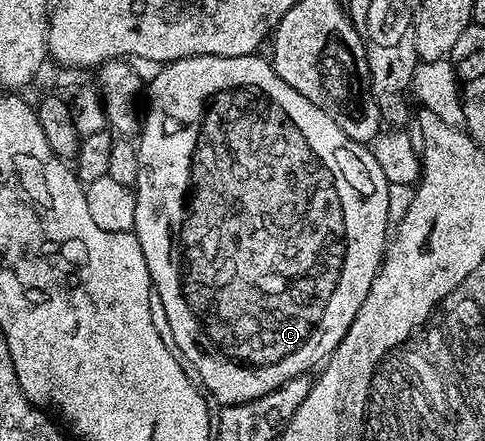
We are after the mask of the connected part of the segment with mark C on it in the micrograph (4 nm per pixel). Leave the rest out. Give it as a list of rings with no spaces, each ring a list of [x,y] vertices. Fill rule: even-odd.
[[[199,55],[198,57],[184,57],[178,61],[170,61],[160,66],[153,81],[148,82],[147,91],[148,89],[149,106],[146,109],[144,106],[143,124],[140,126],[139,140],[136,142],[139,175],[135,186],[137,198],[135,199],[135,223],[132,232],[137,234],[139,243],[143,247],[143,259],[147,259],[149,280],[152,288],[159,295],[159,299],[163,299],[163,308],[167,310],[167,323],[171,323],[171,335],[173,336],[172,344],[175,346],[176,352],[187,362],[188,368],[199,371],[199,379],[203,379],[205,384],[204,392],[208,396],[214,397],[221,406],[238,405],[247,403],[251,399],[259,399],[259,395],[267,395],[267,391],[275,391],[275,387],[283,387],[283,383],[287,383],[287,379],[306,376],[313,371],[309,369],[315,368],[314,370],[316,370],[322,362],[333,356],[343,335],[347,335],[363,299],[367,299],[367,291],[371,291],[371,283],[381,269],[381,263],[385,256],[387,234],[391,229],[387,205],[387,191],[390,183],[383,175],[383,167],[379,167],[379,163],[375,163],[375,155],[368,144],[351,139],[346,133],[340,132],[337,124],[323,110],[315,107],[315,103],[311,103],[311,99],[299,95],[299,91],[295,91],[295,87],[287,87],[287,83],[283,83],[283,79],[279,79],[279,75],[273,70],[272,64],[266,58],[264,61],[261,55],[247,57]]]

